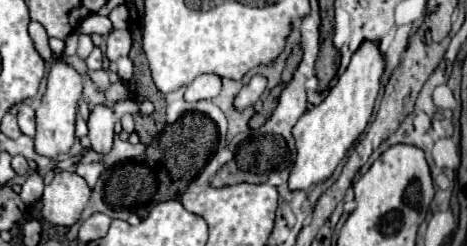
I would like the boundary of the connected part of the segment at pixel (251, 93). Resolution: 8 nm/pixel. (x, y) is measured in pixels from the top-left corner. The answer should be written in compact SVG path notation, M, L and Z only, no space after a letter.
M253 75L251 81L247 85L243 85L239 95L235 97L235 107L245 109L249 105L255 105L255 101L259 101L265 87L267 87L267 79L263 75Z

